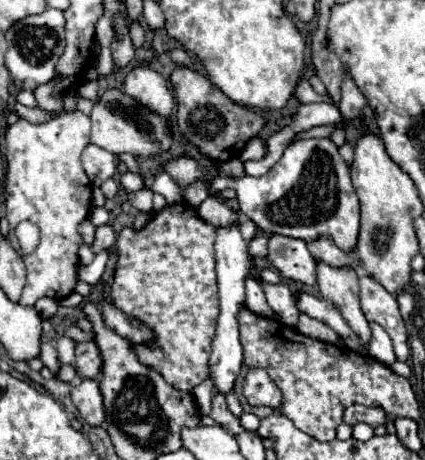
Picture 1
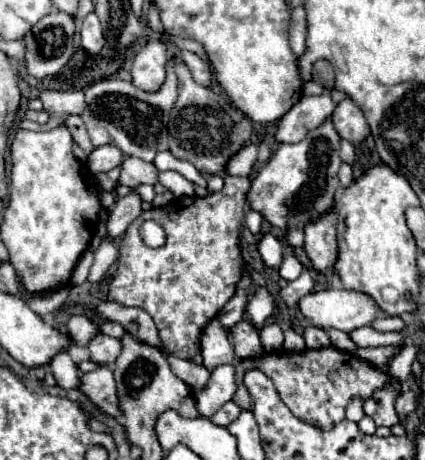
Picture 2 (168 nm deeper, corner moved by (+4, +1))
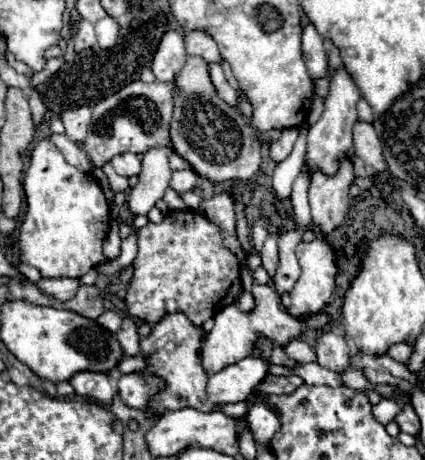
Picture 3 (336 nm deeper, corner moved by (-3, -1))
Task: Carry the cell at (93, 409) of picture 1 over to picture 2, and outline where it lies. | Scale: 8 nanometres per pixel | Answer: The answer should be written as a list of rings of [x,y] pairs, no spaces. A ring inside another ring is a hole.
[[[100,366],[92,372],[80,374],[78,390],[106,416],[118,418],[120,410],[116,410],[116,384],[112,378],[110,366]]]

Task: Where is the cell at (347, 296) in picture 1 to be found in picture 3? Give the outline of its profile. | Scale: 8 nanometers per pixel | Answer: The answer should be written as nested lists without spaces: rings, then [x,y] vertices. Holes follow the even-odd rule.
[[[351,152],[339,162],[339,170],[333,176],[315,170],[309,184],[309,206],[315,228],[321,234],[333,232],[349,210],[349,188],[355,180]]]

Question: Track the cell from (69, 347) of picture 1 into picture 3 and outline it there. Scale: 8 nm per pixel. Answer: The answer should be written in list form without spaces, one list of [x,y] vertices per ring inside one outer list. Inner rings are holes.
[[[113,310],[105,312],[97,320],[99,320],[99,324],[103,324],[103,328],[111,328],[111,332],[117,332],[119,330],[119,324],[121,324],[121,316],[117,312],[113,312]]]

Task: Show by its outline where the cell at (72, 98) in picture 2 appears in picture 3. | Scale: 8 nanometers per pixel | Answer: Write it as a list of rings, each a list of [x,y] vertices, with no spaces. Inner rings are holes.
[[[75,108],[61,114],[61,120],[65,124],[65,136],[73,142],[83,142],[87,138],[87,128],[91,122],[91,110],[89,108]]]

